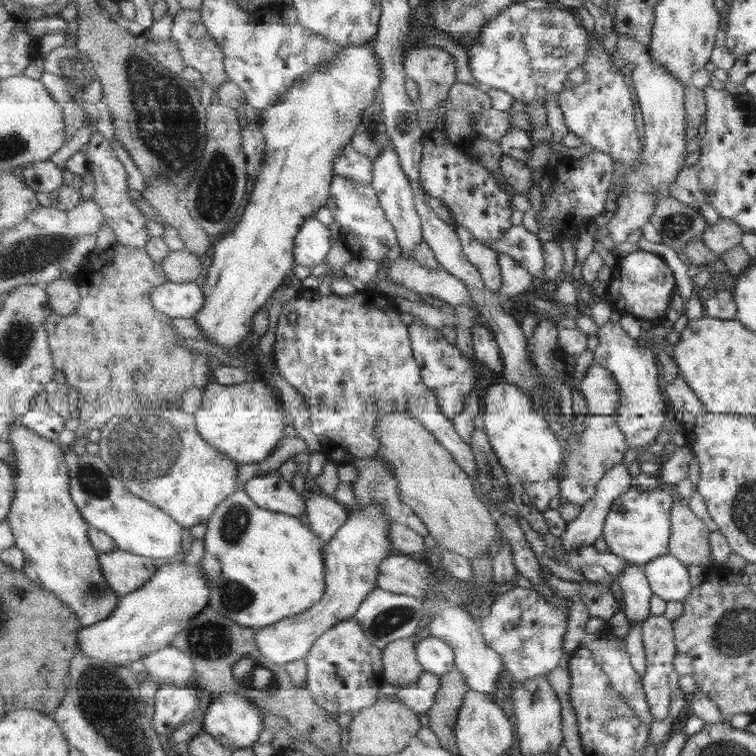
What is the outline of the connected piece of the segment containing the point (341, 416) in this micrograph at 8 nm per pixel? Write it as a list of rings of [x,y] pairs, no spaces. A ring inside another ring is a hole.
[[[302,287],[298,294],[295,299],[287,301],[282,305],[280,315],[278,316],[277,330],[275,332],[273,355],[276,358],[276,365],[281,376],[283,376],[285,380],[288,380],[289,384],[293,385],[306,398],[310,412],[311,428],[313,432],[320,437],[322,444],[321,452],[326,455],[327,459],[337,464],[352,464],[356,459],[373,457],[373,455],[377,453],[378,448],[382,446],[380,440],[376,437],[376,426],[378,426],[378,422],[382,419],[380,416],[382,416],[382,414],[389,414],[390,412],[408,412],[411,416],[420,420],[425,425],[425,428],[437,437],[437,440],[455,457],[457,465],[463,468],[463,471],[477,482],[479,470],[477,470],[477,460],[475,460],[472,448],[456,431],[454,421],[447,418],[441,412],[439,399],[435,396],[433,390],[423,382],[422,368],[419,366],[418,360],[414,357],[409,325],[401,322],[400,308],[394,299],[375,289],[365,289],[353,295],[332,293],[330,296],[323,296],[315,289]],[[293,312],[296,312],[298,315],[295,325],[291,324],[291,320],[289,320],[289,314],[293,314]]]

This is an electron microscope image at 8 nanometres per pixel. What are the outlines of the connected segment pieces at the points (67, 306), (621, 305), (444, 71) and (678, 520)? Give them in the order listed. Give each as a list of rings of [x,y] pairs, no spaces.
[[[73,277],[68,279],[57,278],[46,284],[45,287],[53,312],[69,316],[79,308],[82,296],[79,294],[79,286]]]
[[[644,251],[629,252],[624,258],[619,258],[610,272],[605,300],[620,314],[628,313],[641,321],[659,324],[667,312],[672,290],[676,288],[673,275],[665,263],[657,254]]]
[[[439,47],[411,48],[404,56],[407,78],[419,85],[418,106],[439,108],[447,102],[451,87],[458,81],[455,57]]]
[[[682,501],[673,504],[668,513],[671,525],[668,554],[687,566],[696,564],[705,568],[707,564],[711,564],[707,541],[711,533],[705,524]]]

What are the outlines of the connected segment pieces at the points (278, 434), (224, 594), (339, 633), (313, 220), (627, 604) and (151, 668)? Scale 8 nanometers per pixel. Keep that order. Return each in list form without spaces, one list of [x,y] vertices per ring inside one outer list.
[[[251,380],[243,384],[227,386],[209,383],[203,391],[199,409],[194,413],[198,431],[204,439],[221,453],[239,464],[261,464],[277,451],[285,438],[285,422],[279,418],[279,406],[273,404],[277,394],[271,385]]]
[[[237,491],[231,496],[227,496],[227,500],[223,504],[219,504],[214,510],[214,516],[206,523],[207,531],[204,536],[204,555],[200,560],[202,571],[209,581],[209,589],[211,589],[211,602],[210,608],[215,612],[218,612],[221,616],[229,618],[242,624],[246,627],[251,627],[259,630],[262,627],[269,627],[272,624],[278,623],[280,620],[287,617],[292,618],[295,615],[302,614],[314,607],[323,599],[325,592],[327,592],[326,584],[326,560],[324,559],[324,543],[319,536],[316,536],[311,531],[310,526],[306,520],[295,518],[295,516],[289,516],[282,512],[275,512],[274,510],[261,508],[250,497],[249,494],[244,491]]]
[[[354,619],[335,624],[314,642],[310,654],[304,658],[308,666],[307,688],[313,693],[315,702],[333,715],[351,712],[374,706],[381,700],[380,690],[386,683],[384,677],[383,649],[375,646],[365,634],[363,627]]]
[[[315,215],[307,217],[296,238],[295,261],[303,267],[321,265],[331,250],[331,232]]]
[[[630,562],[624,563],[626,565],[623,567],[621,574],[614,578],[614,588],[622,595],[621,601],[624,606],[624,610],[622,611],[628,618],[628,622],[639,622],[642,624],[642,621],[649,615],[649,600],[652,596],[651,589],[649,589],[649,585],[643,571],[637,569],[637,564],[631,564]]]
[[[169,645],[142,659],[146,670],[161,686],[185,687],[193,684],[195,665],[188,654]]]

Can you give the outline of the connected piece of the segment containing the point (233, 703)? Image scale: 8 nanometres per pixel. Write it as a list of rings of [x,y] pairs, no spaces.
[[[231,692],[217,702],[210,701],[204,713],[204,731],[211,734],[217,743],[224,744],[227,748],[249,748],[257,742],[259,734],[264,729],[264,709],[257,706],[256,702],[244,694]]]

